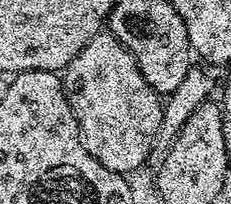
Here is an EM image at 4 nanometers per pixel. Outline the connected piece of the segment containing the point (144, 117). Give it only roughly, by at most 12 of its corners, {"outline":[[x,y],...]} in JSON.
{"outline":[[103,30],[63,69],[95,162],[144,165],[163,100]]}

